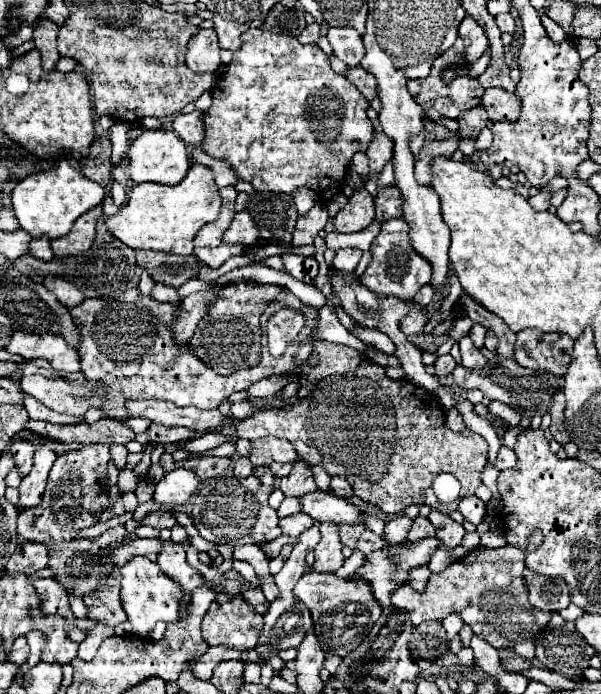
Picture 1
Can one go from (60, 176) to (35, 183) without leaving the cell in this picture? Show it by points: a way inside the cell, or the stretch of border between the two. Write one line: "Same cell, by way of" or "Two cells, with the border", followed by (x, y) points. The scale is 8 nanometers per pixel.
Same cell, by way of (50, 188)

